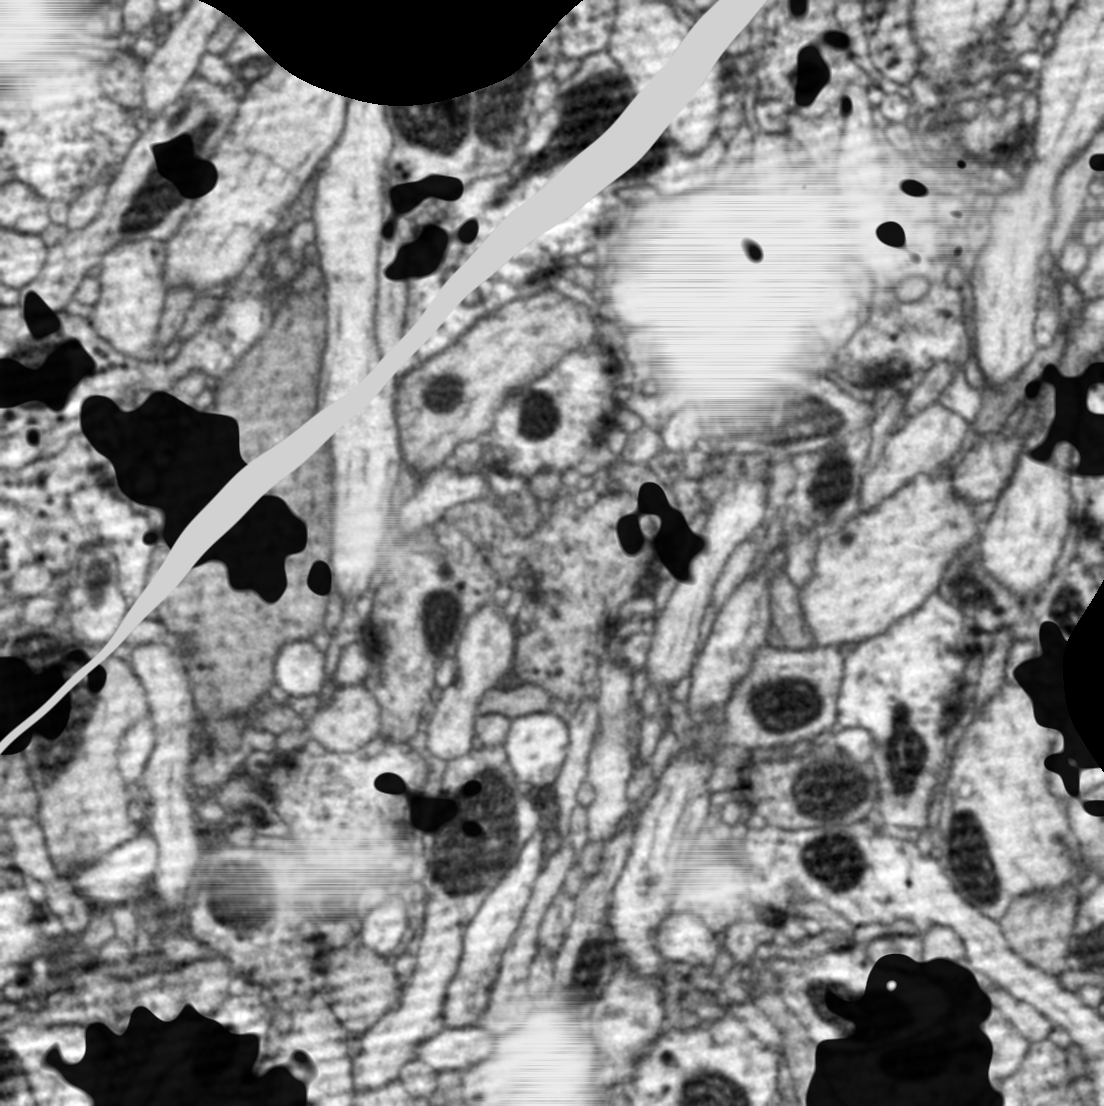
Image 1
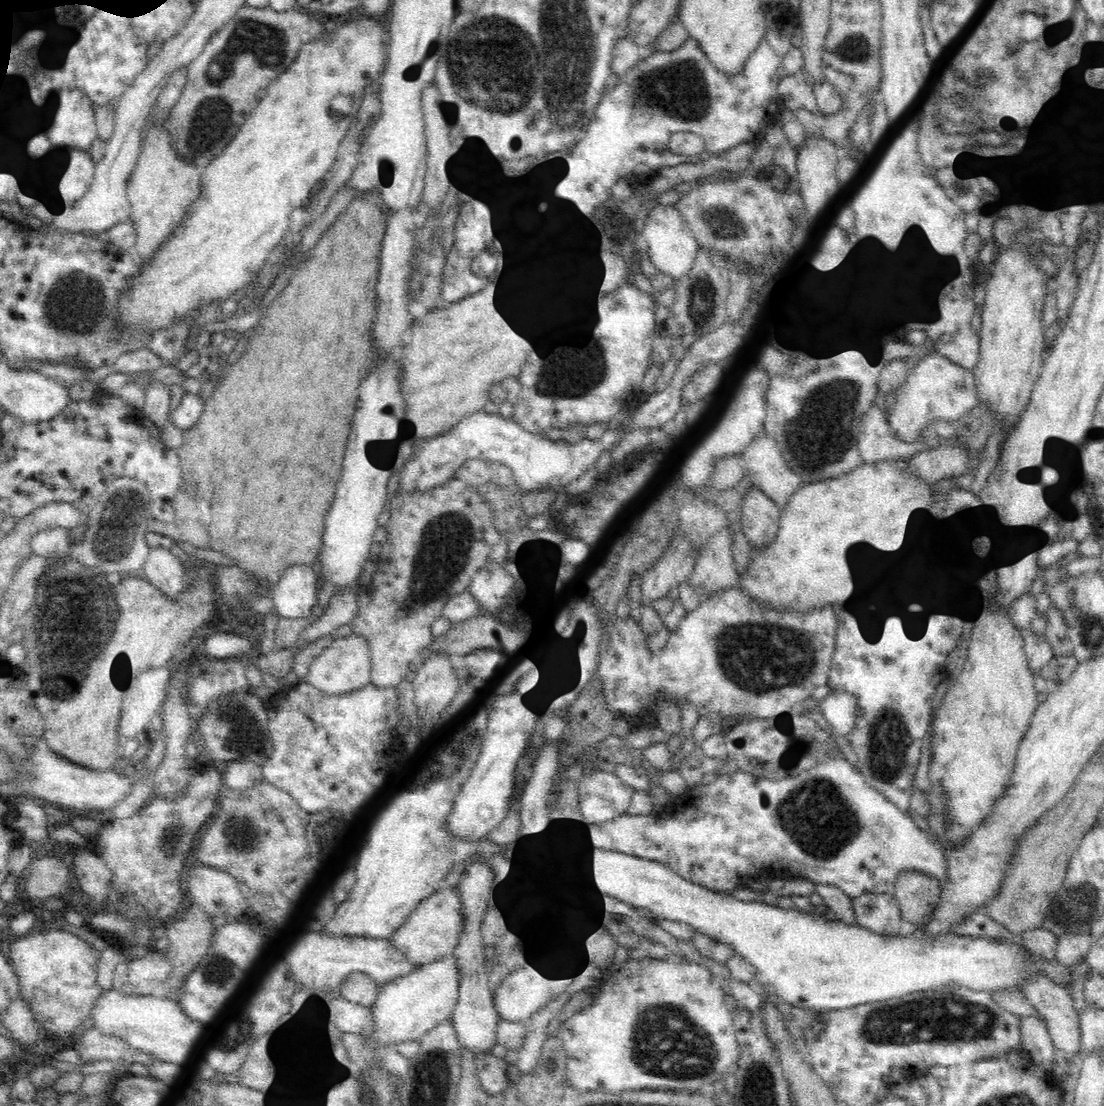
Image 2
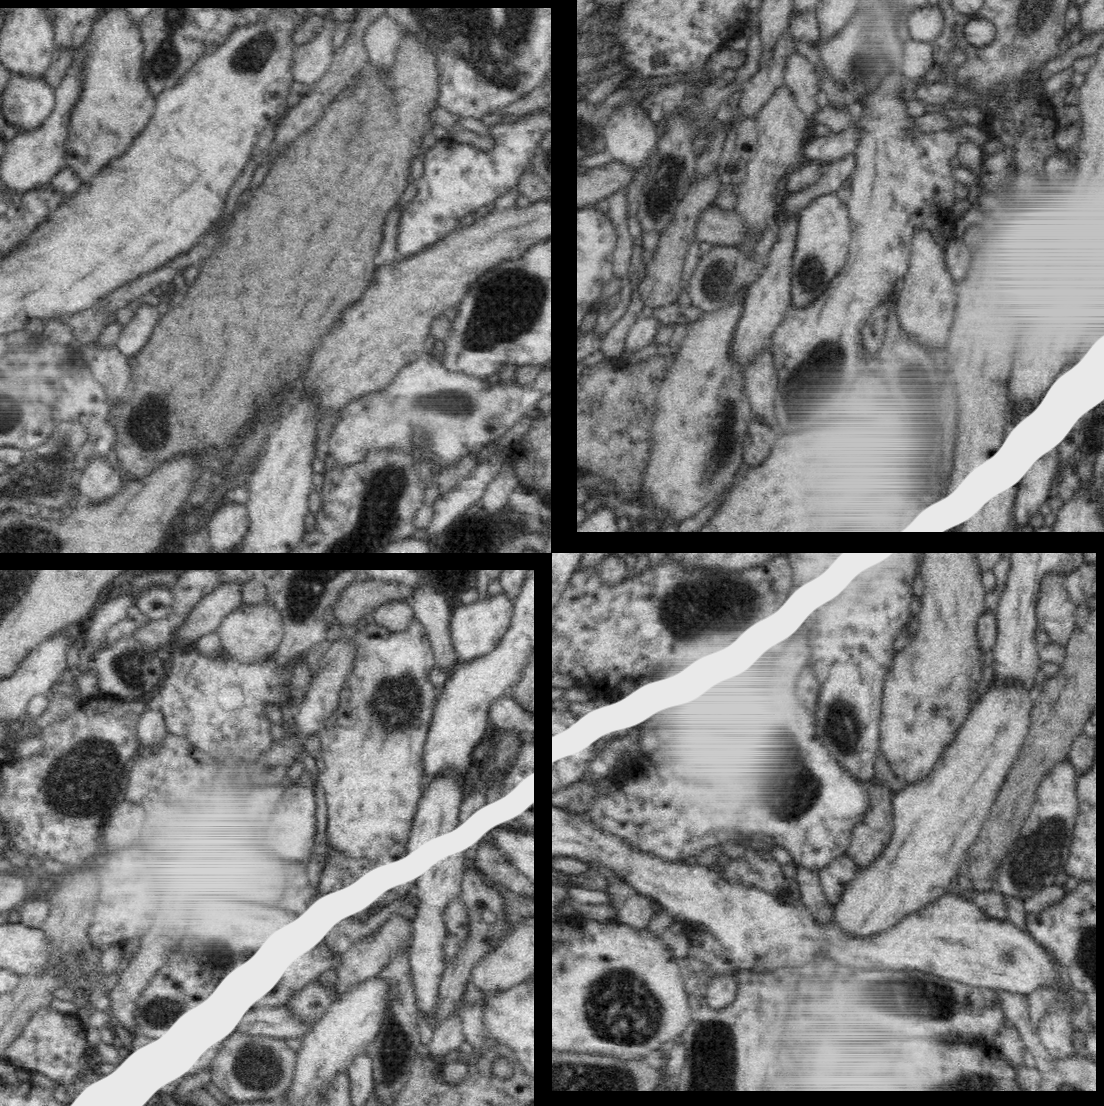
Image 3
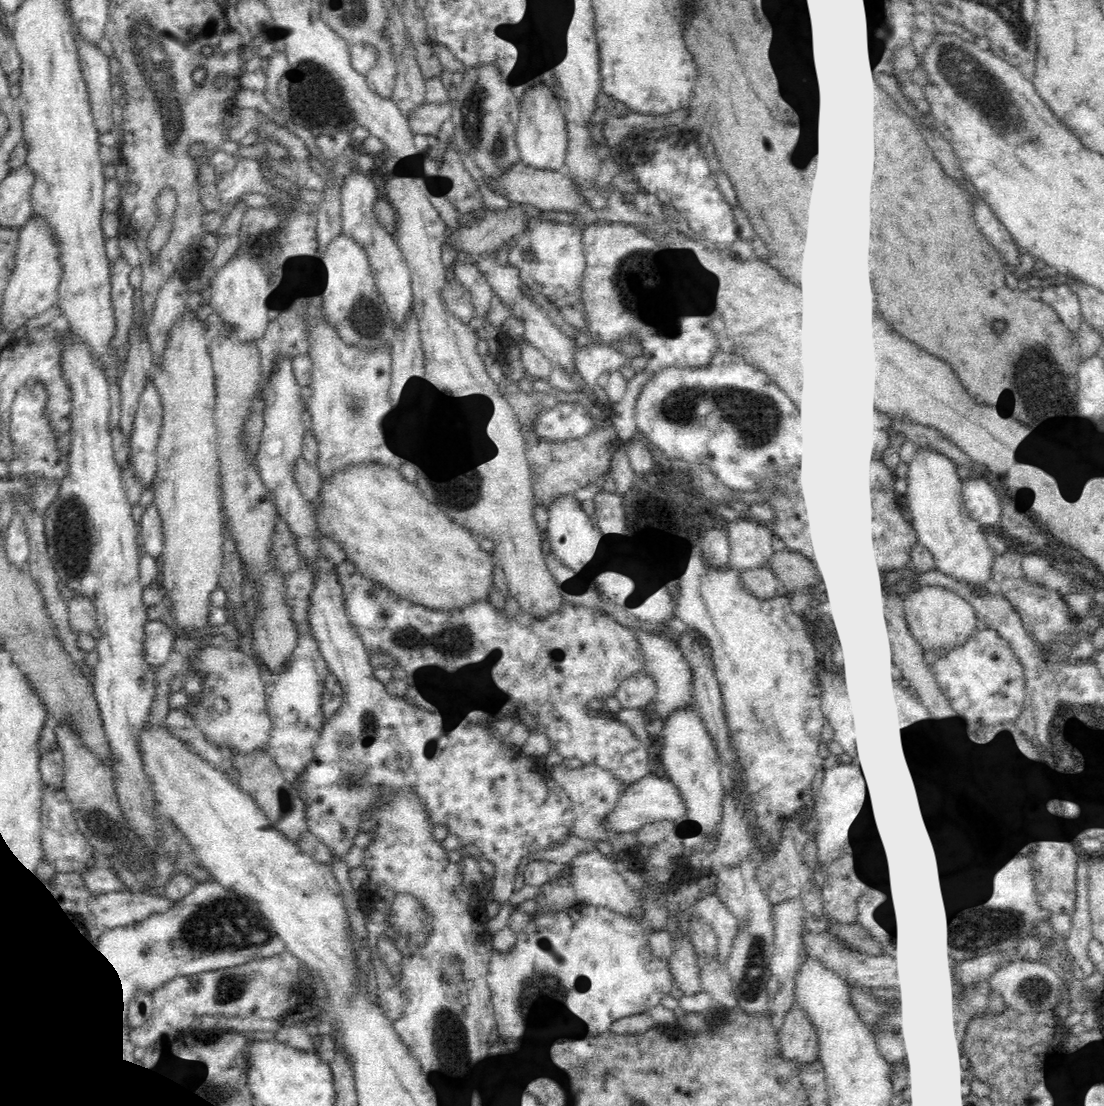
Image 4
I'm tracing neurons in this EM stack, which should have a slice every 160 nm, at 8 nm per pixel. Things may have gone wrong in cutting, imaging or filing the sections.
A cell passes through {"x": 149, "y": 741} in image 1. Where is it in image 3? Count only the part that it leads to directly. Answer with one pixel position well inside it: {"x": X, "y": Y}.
{"x": 8, "y": 700}

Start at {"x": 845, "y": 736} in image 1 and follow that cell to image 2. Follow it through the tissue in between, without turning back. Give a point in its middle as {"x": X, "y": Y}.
{"x": 839, "y": 708}

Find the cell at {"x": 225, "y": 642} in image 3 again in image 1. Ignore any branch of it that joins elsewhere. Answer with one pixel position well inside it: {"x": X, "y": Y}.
{"x": 348, "y": 716}

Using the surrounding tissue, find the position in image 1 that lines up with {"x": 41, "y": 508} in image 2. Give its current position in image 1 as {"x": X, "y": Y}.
{"x": 19, "y": 583}

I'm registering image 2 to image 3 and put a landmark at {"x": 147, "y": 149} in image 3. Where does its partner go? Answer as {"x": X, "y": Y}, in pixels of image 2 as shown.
{"x": 198, "y": 210}

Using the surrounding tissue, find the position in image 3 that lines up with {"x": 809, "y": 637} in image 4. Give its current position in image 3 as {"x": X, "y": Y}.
{"x": 334, "y": 667}

